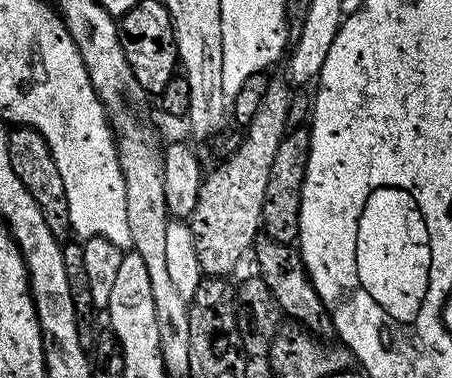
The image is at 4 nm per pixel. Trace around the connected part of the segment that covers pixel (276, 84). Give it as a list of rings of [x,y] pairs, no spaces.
[[[268,79],[265,98],[253,114],[253,122],[245,125],[247,132],[243,141],[235,148],[235,153],[224,164],[208,171],[203,177],[203,185],[197,194],[197,206],[193,206],[189,225],[196,247],[197,262],[204,277],[230,277],[231,271],[239,264],[243,255],[252,251],[260,235],[263,223],[263,203],[265,186],[269,186],[269,166],[277,155],[277,146],[281,146],[289,129],[289,106],[293,88],[286,79]]]

